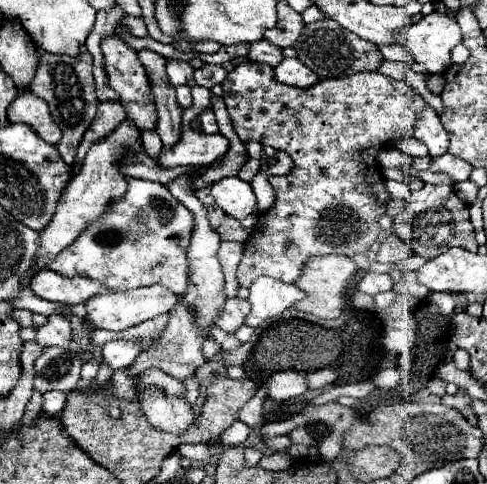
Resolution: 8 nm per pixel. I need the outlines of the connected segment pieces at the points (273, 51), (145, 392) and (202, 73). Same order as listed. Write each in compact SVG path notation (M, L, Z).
M262 39L262 41L256 41L256 43L250 45L248 59L250 61L258 61L258 63L268 63L268 65L276 67L284 59L284 55L282 55L280 47L276 47L270 41Z
M144 387L138 393L142 395L144 417L154 429L176 435L192 425L194 413L186 399L166 397L162 391L152 391L152 387Z
M202 65L200 69L194 69L194 83L212 89L214 85L220 85L226 75L228 71L222 65Z

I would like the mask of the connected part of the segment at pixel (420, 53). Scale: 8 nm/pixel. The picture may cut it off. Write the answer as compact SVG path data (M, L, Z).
M432 11L418 23L400 31L400 39L430 73L442 73L452 65L450 51L462 43L464 35L454 17Z

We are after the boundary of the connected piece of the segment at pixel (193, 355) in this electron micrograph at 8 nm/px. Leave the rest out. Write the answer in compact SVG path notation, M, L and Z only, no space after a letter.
M178 303L178 309L174 309L174 313L170 313L170 323L166 333L162 333L162 341L156 341L156 347L150 347L146 353L142 353L146 369L150 367L158 367L162 371L166 371L168 375L172 375L178 381L184 381L186 377L192 377L196 373L196 369L200 365L206 363L206 357L202 355L202 337L198 337L198 333L194 333L194 317L190 317L190 309L184 307L184 303Z

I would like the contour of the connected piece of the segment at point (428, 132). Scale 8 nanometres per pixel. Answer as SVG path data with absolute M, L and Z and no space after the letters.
M426 107L422 111L422 117L416 125L416 135L414 137L430 149L430 157L440 157L440 155L448 153L450 133L442 127L440 117L430 107Z

